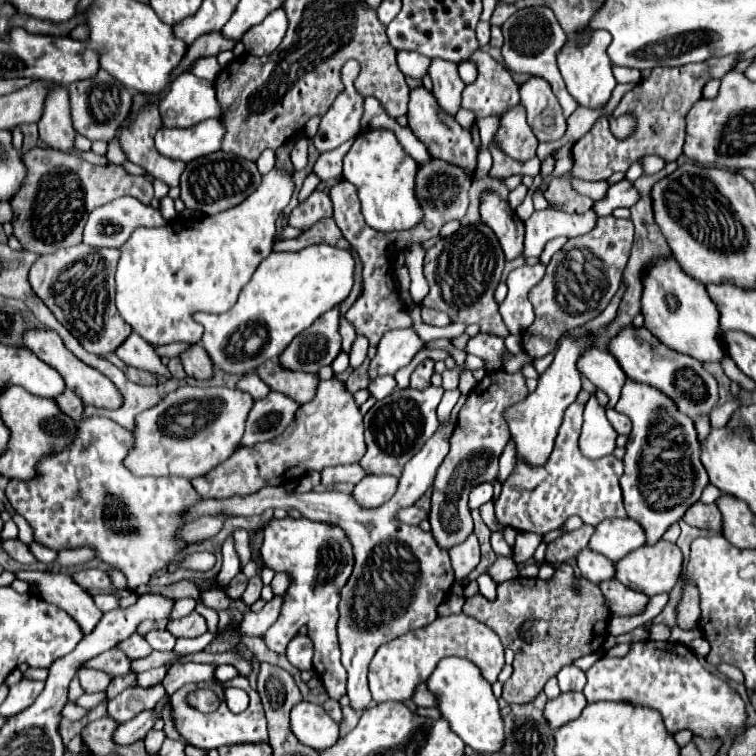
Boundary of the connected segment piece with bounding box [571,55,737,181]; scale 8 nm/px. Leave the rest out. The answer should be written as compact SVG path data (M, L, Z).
M737 55L723 57L723 59L715 57L715 59L709 59L709 61L703 61L703 63L689 63L689 65L683 65L683 67L655 67L647 79L643 79L631 91L625 93L625 97L621 99L619 107L613 111L613 117L621 117L621 115L627 115L627 113L633 115L635 121L637 121L635 131L625 139L617 139L609 129L609 119L601 117L591 127L591 131L585 133L573 145L573 169L571 169L571 175L583 177L587 181L595 181L595 177L611 177L617 171L625 173L643 155L657 155L657 157L665 159L667 163L675 161L679 157L679 147L683 147L683 141L685 141L685 117L687 117L689 109L695 105L695 101L701 99L701 89L705 87L705 83L709 79L721 79L727 71L733 69L735 59L737 59Z

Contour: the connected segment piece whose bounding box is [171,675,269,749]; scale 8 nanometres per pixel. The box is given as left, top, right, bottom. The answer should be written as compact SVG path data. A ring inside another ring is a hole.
M237 675L237 677L233 677L231 681L225 681L223 683L223 687L221 685L215 685L215 683L197 683L197 685L183 685L177 693L173 693L171 695L171 705L173 705L173 719L175 719L175 727L179 729L179 733L191 743L191 745L195 745L195 747L201 747L201 749L213 749L213 747L223 747L223 745L239 745L239 743L269 743L269 735L267 735L267 719L265 719L265 711L263 711L263 705L261 705L261 699L259 699L259 695L257 695L257 691L249 685L249 681L245 679L245 677L241 677L241 675ZM223 687L239 687L239 689L245 689L247 693L249 693L249 697L251 697L251 705L243 711L243 713L231 713L229 709L227 709L227 705L225 705L225 699L223 699ZM199 689L211 689L217 697L219 697L219 709L217 711L213 711L213 713L201 713L201 711L197 711L195 707L191 707L189 705L189 701L187 701L187 695L189 693L195 693L195 691L199 691Z

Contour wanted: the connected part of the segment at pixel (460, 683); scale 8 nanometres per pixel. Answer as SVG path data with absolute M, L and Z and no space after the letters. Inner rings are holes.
M445 657L427 679L427 689L437 697L441 717L449 721L451 731L459 735L465 745L473 747L477 753L493 753L501 749L503 719L499 715L499 703L491 691L491 683L485 681L477 665L461 657Z

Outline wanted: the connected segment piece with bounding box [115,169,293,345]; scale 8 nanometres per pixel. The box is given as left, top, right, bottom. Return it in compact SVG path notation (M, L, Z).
M273 169L263 177L259 189L241 205L225 213L207 215L201 219L169 221L161 227L135 229L129 241L119 249L121 259L115 273L115 305L119 315L133 327L133 333L151 345L165 343L197 343L201 339L201 325L191 319L195 311L223 313L233 307L241 287L251 279L257 265L273 251L277 235L277 219L287 207L293 193L293 177L281 169Z

